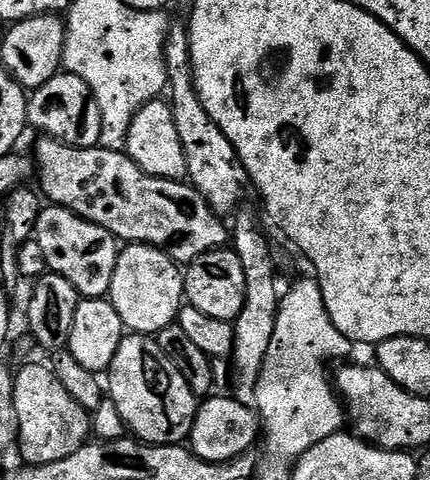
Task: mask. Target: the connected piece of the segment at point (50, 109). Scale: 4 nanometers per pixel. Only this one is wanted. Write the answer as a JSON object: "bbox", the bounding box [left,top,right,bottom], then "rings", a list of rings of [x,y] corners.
{"bbox":[28,72,101,150],"rings":[[[58,72],[54,78],[47,80],[38,90],[28,95],[29,120],[28,125],[33,126],[42,135],[66,142],[69,146],[78,146],[81,150],[92,150],[99,143],[101,131],[101,113],[99,104],[95,104],[95,96],[79,80],[79,76]]]}

